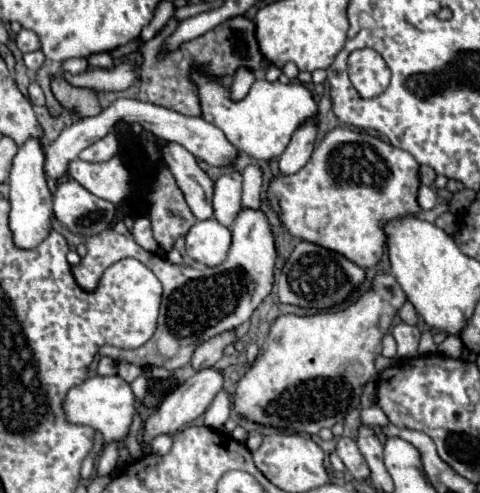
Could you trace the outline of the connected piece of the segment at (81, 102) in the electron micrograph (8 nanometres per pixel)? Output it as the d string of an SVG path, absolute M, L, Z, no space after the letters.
M60 76L52 78L52 94L56 100L60 100L60 104L64 104L66 110L72 112L72 108L76 108L78 116L96 116L102 112L98 94L94 90L72 86Z

